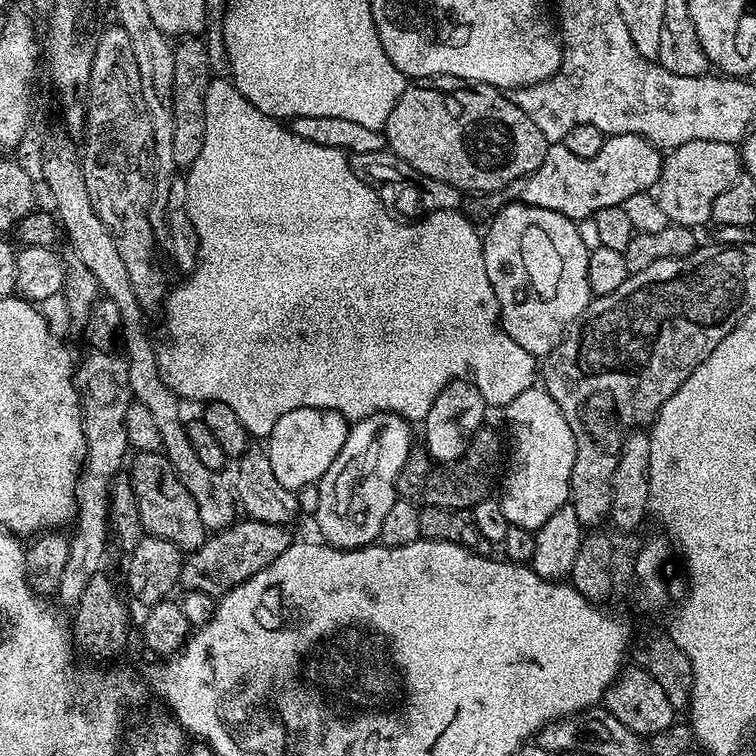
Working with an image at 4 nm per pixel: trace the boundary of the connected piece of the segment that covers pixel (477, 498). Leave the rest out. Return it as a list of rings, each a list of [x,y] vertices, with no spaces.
[[[485,426],[477,432],[472,445],[464,451],[464,456],[455,464],[439,465],[427,455],[409,456],[406,466],[400,472],[398,492],[417,505],[430,508],[471,509],[472,505],[489,499],[493,495],[492,483],[497,483],[496,471],[501,471],[500,440],[491,426]]]

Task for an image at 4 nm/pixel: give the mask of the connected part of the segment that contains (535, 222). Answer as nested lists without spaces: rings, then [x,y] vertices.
[[[515,202],[505,203],[495,213],[496,216],[488,224],[488,233],[483,233],[484,265],[486,278],[490,278],[490,286],[494,286],[494,294],[500,307],[499,324],[504,332],[522,346],[531,356],[543,358],[552,352],[564,333],[576,323],[594,297],[590,290],[590,282],[586,278],[589,249],[576,229],[577,221],[566,218],[554,210],[542,210],[542,206],[526,206]]]

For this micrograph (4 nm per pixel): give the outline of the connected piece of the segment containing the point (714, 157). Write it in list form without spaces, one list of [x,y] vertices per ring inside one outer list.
[[[713,140],[686,142],[682,146],[671,149],[663,157],[660,165],[660,179],[656,182],[654,195],[669,222],[696,230],[699,229],[699,224],[707,225],[711,221],[714,198],[718,198],[718,194],[722,194],[722,190],[726,190],[726,186],[730,186],[741,175],[742,165],[737,145]]]

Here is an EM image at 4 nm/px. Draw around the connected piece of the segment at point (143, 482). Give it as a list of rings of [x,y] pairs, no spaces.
[[[136,452],[131,457],[130,466],[131,462],[132,489],[134,498],[138,498],[138,515],[142,517],[145,533],[149,536],[166,538],[166,542],[174,542],[174,546],[178,546],[180,551],[185,554],[200,548],[206,539],[206,529],[202,524],[201,515],[198,514],[197,503],[191,497],[189,490],[186,490],[186,486],[179,480],[178,474],[175,473],[175,466],[168,461],[164,452]]]

